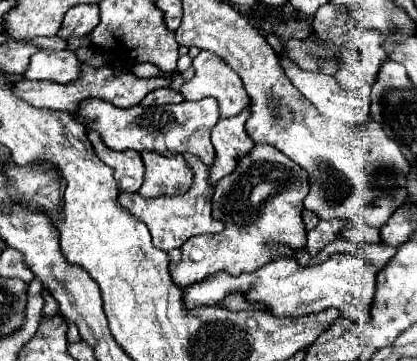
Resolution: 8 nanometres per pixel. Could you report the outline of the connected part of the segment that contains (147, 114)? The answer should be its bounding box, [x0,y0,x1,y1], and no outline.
[77,98,219,166]

